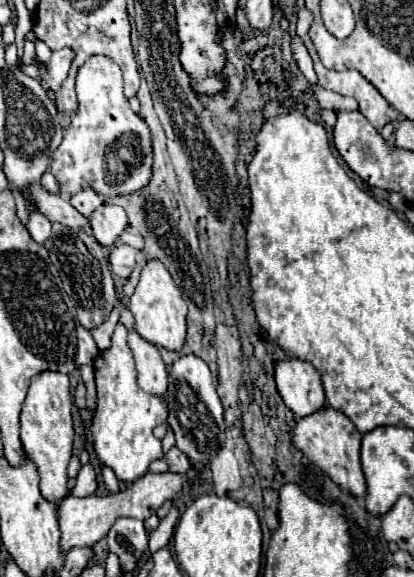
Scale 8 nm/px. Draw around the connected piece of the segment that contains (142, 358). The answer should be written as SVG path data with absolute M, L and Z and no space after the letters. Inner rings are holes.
M128 332L128 346L136 360L138 370L138 386L146 392L166 396L168 388L168 372L166 364L158 352L158 348L150 342L146 342L138 332Z

